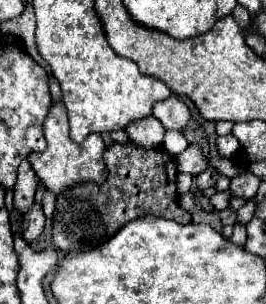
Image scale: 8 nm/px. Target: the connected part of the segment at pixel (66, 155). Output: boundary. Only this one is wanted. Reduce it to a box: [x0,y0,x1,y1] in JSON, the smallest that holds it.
[28,103,108,195]

